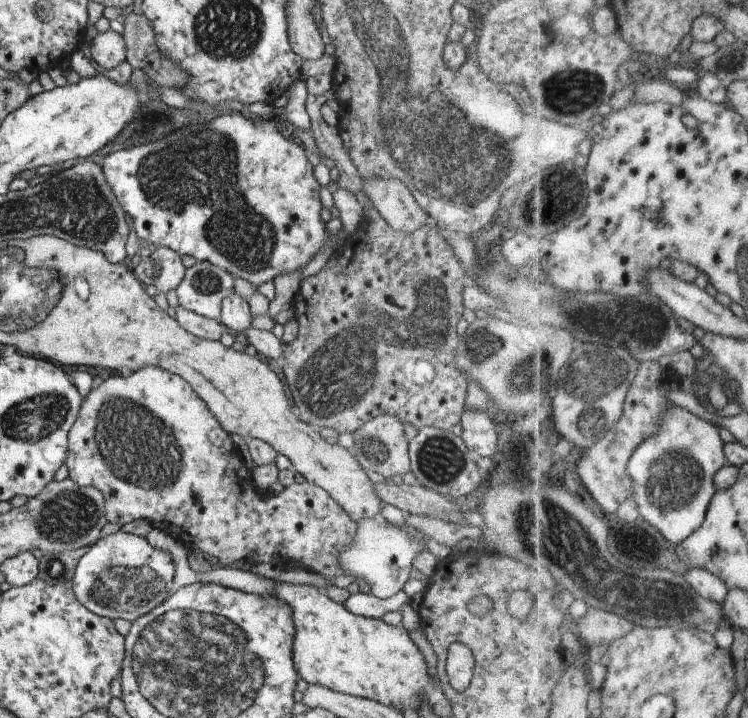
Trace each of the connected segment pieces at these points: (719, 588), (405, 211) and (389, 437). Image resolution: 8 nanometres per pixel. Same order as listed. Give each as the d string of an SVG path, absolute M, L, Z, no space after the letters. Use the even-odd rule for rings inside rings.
M693 568L688 569L685 576L702 598L724 605L729 589L718 575L712 574L706 569Z
M369 177L361 179L360 182L361 191L392 230L415 231L422 225L431 225L428 215L414 202L409 190L399 180Z
M378 415L357 428L352 436L354 446L351 449L351 454L363 471L375 472L385 481L390 480L393 476L402 477L410 471L409 458L407 458L408 443L403 437L402 424L396 417Z

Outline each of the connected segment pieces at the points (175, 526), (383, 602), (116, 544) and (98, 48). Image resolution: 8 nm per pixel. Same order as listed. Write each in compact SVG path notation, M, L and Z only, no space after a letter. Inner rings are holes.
M148 365L141 370L129 374L129 376L109 376L105 378L97 388L98 383L94 382L90 392L81 400L78 414L73 425L66 435L67 453L64 465L67 467L67 479L72 481L77 487L95 488L104 499L104 514L107 523L125 525L126 523L145 519L153 527L166 531L173 538L187 549L199 549L201 553L216 558L223 568L231 566L245 566L247 564L257 564L269 562L273 567L284 568L289 562L297 562L301 568L313 573L319 573L325 578L331 578L342 574L338 570L336 555L350 542L353 537L356 524L347 514L329 497L329 494L312 483L303 481L293 482L290 486L281 490L279 494L272 492L260 492L252 485L253 480L243 465L241 456L237 448L232 443L230 435L221 428L211 412L204 406L204 403L193 393L193 390L176 375L170 374L161 368Z
M402 592L393 594L390 598L379 599L371 594L357 594L350 595L342 606L353 615L361 614L369 619L380 619L387 612L399 611L403 605L409 602L407 596Z
M124 530L99 538L79 558L71 580L74 598L90 612L112 622L124 619L130 624L163 602L175 590L170 557L152 548L143 537Z
M110 29L95 34L89 47L91 48L91 59L103 70L110 70L125 60L122 36Z

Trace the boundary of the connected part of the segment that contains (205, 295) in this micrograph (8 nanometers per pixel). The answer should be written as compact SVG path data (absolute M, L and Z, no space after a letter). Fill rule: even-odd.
M196 261L184 271L183 279L174 289L181 309L205 319L218 321L221 300L234 293L234 277L206 261Z

